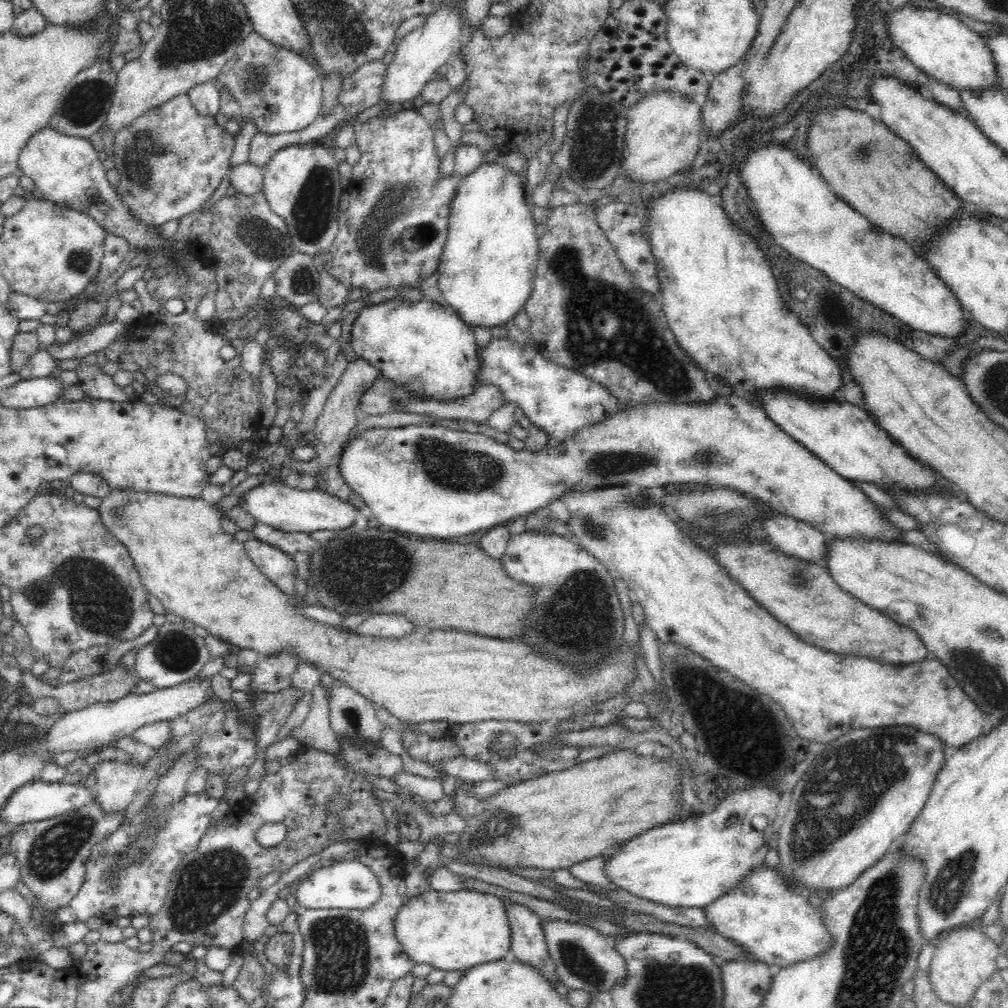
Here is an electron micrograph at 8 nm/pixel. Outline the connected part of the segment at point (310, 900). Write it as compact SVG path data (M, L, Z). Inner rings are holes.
M339 860L324 863L306 876L298 886L295 894L296 901L304 909L347 909L366 910L370 908L380 894L380 887L376 877L356 860Z

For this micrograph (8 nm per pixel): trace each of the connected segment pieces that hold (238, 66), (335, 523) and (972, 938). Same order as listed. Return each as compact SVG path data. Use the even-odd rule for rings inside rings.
M258 34L248 35L238 45L234 56L224 63L217 76L217 84L230 89L241 106L241 113L248 121L254 121L258 131L266 134L290 133L304 130L319 116L322 102L322 86L325 74L311 59L303 54L278 46Z
M285 482L260 483L244 493L240 499L240 507L252 515L256 522L284 532L310 533L314 530L344 532L344 529L352 524L354 516L360 513L349 502L344 503L318 488L298 490L288 486Z
M956 929L944 938L935 939L934 943L935 951L928 976L941 1002L968 1005L975 989L986 982L991 974L999 971L996 962L1003 957L1000 946L992 938L982 934L980 929Z

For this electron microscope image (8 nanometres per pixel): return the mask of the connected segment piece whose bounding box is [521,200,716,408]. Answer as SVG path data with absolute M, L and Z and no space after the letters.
M580 200L573 204L552 207L549 211L544 235L539 239L538 243L539 257L536 265L536 276L533 278L529 297L521 308L531 322L526 332L530 337L530 342L536 346L537 351L547 361L554 362L559 366L566 366L566 369L574 370L592 381L599 382L601 386L604 386L619 400L623 408L632 408L632 406L638 406L638 404L710 404L710 402L714 402L716 400L716 392L710 388L711 379L709 375L704 370L701 370L700 366L678 344L668 324L668 319L663 315L661 301L654 297L650 291L644 291L642 287L638 287L638 283L634 281L632 273L622 266L622 261L616 254L614 245L612 245L602 227L598 225L596 213L594 212L595 210L591 208L591 205L585 204Z

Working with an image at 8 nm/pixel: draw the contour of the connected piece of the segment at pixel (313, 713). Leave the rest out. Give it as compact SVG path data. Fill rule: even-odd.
M321 682L316 684L311 700L311 707L305 722L292 730L292 736L298 742L306 740L306 743L310 743L314 749L330 754L339 753L341 746L336 740L336 733L329 721L329 689Z

